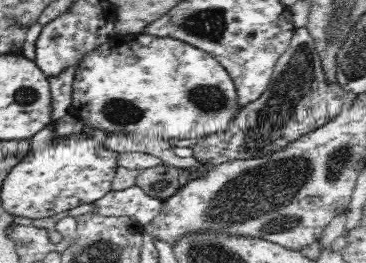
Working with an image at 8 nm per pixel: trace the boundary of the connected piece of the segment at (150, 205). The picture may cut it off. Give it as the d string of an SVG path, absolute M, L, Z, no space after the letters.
M136 184L124 190L105 194L92 202L94 213L103 217L129 216L145 226L152 222L163 208L164 199L153 198Z

